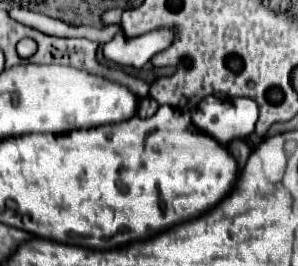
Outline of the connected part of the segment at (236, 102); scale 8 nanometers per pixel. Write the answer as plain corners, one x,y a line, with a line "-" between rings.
210,95
200,101
192,113
192,121
200,131
206,131
220,145
228,145
254,133
258,103
248,97
218,99

